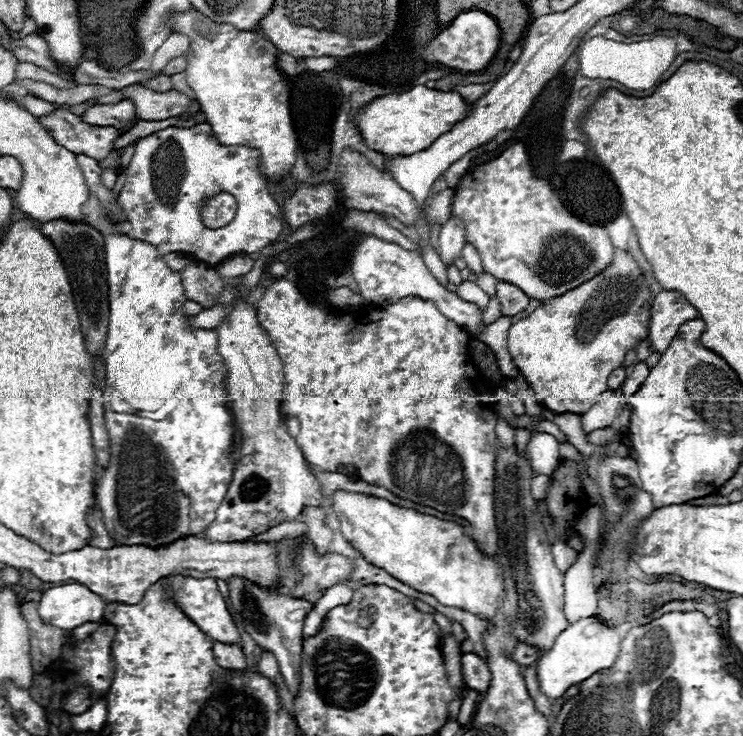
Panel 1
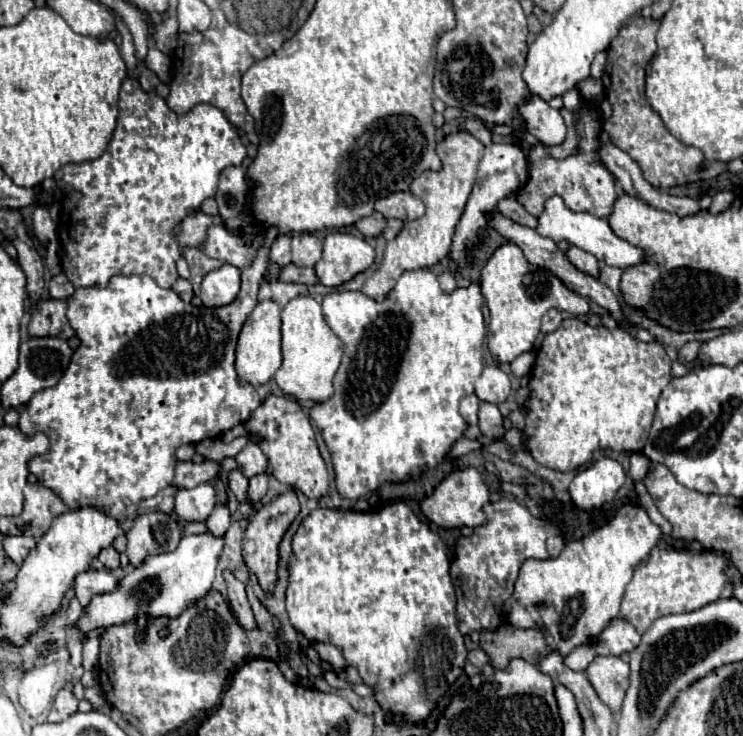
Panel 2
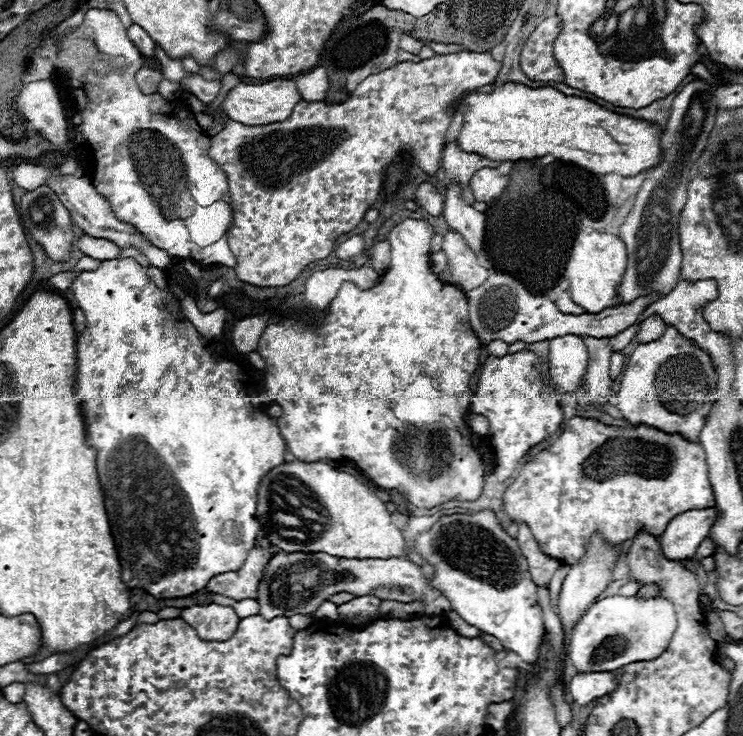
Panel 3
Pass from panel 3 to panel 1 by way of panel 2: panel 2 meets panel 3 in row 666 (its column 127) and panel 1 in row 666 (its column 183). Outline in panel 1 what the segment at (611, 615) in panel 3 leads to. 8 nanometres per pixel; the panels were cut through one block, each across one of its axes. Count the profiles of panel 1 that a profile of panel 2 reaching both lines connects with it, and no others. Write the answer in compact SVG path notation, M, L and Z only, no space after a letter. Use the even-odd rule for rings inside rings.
M590 616L590 618L582 618L574 624L570 624L562 634L558 634L554 646L540 658L538 662L538 684L540 690L556 700L560 698L570 686L580 684L582 680L590 678L596 672L608 670L610 666L614 666L618 652L620 652L620 634L616 626L608 626L602 620Z

